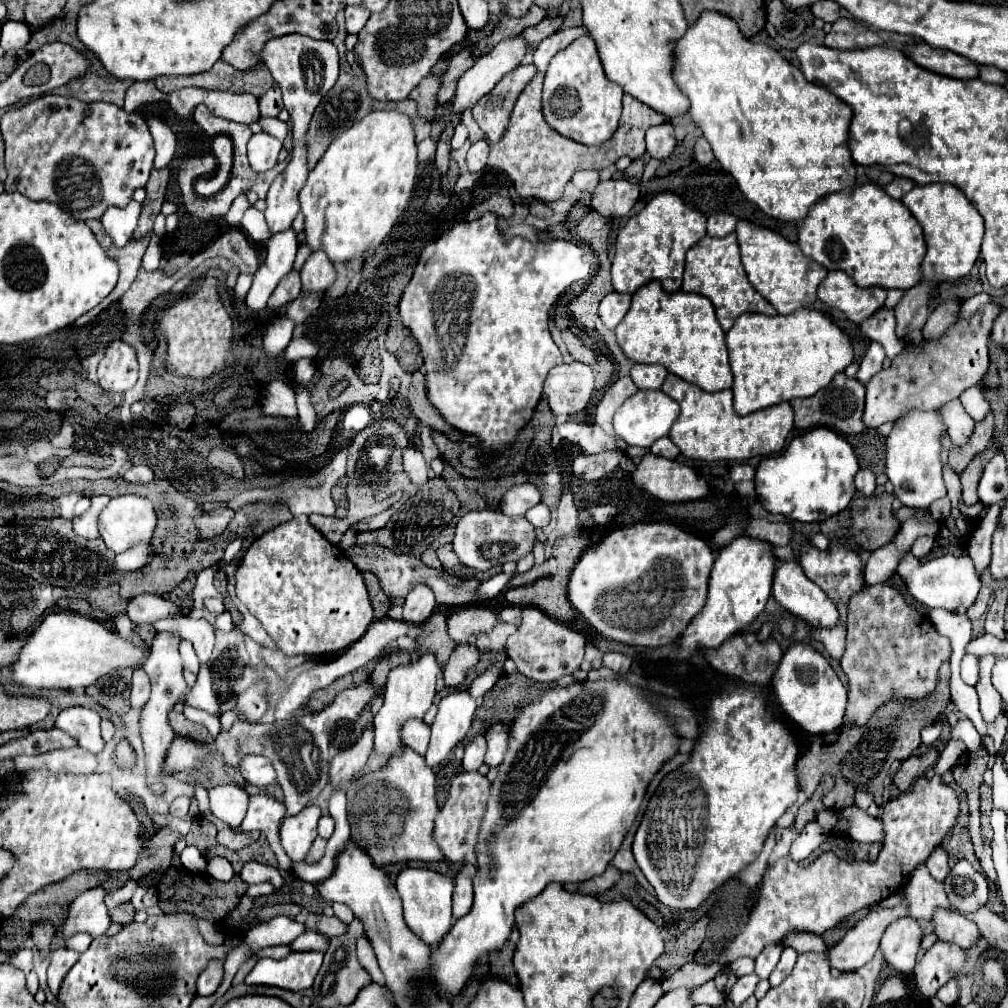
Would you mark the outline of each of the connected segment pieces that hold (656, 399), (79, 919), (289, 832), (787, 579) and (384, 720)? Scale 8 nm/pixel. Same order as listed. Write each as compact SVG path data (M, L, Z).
M661 389L655 391L637 391L631 395L613 415L613 431L619 439L623 439L629 447L651 447L659 437L665 437L679 415L679 405L667 397Z
M95 887L81 893L71 903L71 913L57 929L55 939L67 939L75 933L89 933L91 937L99 937L99 935L105 935L109 925L111 925L111 919L105 907L105 889Z
M317 805L305 807L297 815L285 817L285 821L281 825L281 843L293 863L305 859L307 849L311 847L313 839L317 837L319 817L321 817L321 809Z
M777 561L775 563L773 597L775 597L777 605L787 609L789 613L799 615L813 627L833 627L839 621L839 613L837 613L837 607L833 605L833 601L825 595L825 591L821 587L817 587L815 583L811 583L805 577L805 573L797 561Z
M433 651L421 655L417 661L411 661L409 665L397 665L395 669L391 669L387 683L385 683L385 693L383 693L383 707L381 711L375 715L375 751L383 757L383 761L391 759L393 755L397 755L403 745L399 739L401 727L407 719L423 719L425 711L431 707L433 697L435 697L435 681L437 675L441 671L441 665L435 657Z

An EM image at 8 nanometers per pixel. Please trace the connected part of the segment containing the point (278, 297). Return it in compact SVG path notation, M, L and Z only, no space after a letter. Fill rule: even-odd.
M291 269L289 275L285 279L281 279L281 283L275 287L275 291L271 293L271 299L267 303L267 307L271 311L279 309L279 307L285 307L291 299L295 299L295 295L301 293L301 275L299 271Z

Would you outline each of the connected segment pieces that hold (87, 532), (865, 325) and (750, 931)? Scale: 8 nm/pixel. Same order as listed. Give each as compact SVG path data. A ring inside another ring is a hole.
M97 495L91 501L93 501L91 509L87 513L83 513L83 515L79 515L79 517L73 519L75 533L81 535L81 537L85 537L85 539L97 539L99 537L99 531L97 531L97 515L99 515L101 507L107 505L109 499L107 499L107 495Z
M881 307L879 311L875 311L875 315L871 315L871 319L865 319L859 329L867 340L876 341L881 347L885 347L885 355L889 359L899 355L899 351L905 347L903 339L899 339L895 333L893 309Z
M919 777L913 789L897 799L891 799L881 815L885 827L885 843L875 863L839 859L835 853L821 853L813 863L799 865L789 855L777 859L763 873L761 891L755 909L749 915L747 925L725 947L720 959L711 964L694 960L685 963L676 973L664 979L664 993L679 987L692 988L713 979L723 967L740 957L757 957L767 943L783 941L789 929L807 929L817 935L833 929L845 917L859 909L871 907L889 895L897 893L901 885L907 885L913 869L927 859L927 855L947 837L959 815L959 799L949 785L941 783L941 777L927 781Z

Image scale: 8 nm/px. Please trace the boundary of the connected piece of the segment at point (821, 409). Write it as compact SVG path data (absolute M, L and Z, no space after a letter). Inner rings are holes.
M837 373L833 381L817 391L813 397L807 399L791 399L789 405L795 413L795 427L797 429L815 429L815 427L829 427L833 425L835 431L845 435L857 435L865 429L863 423L863 407L865 407L865 385L857 379L847 377L845 373ZM833 419L833 421L831 421Z

